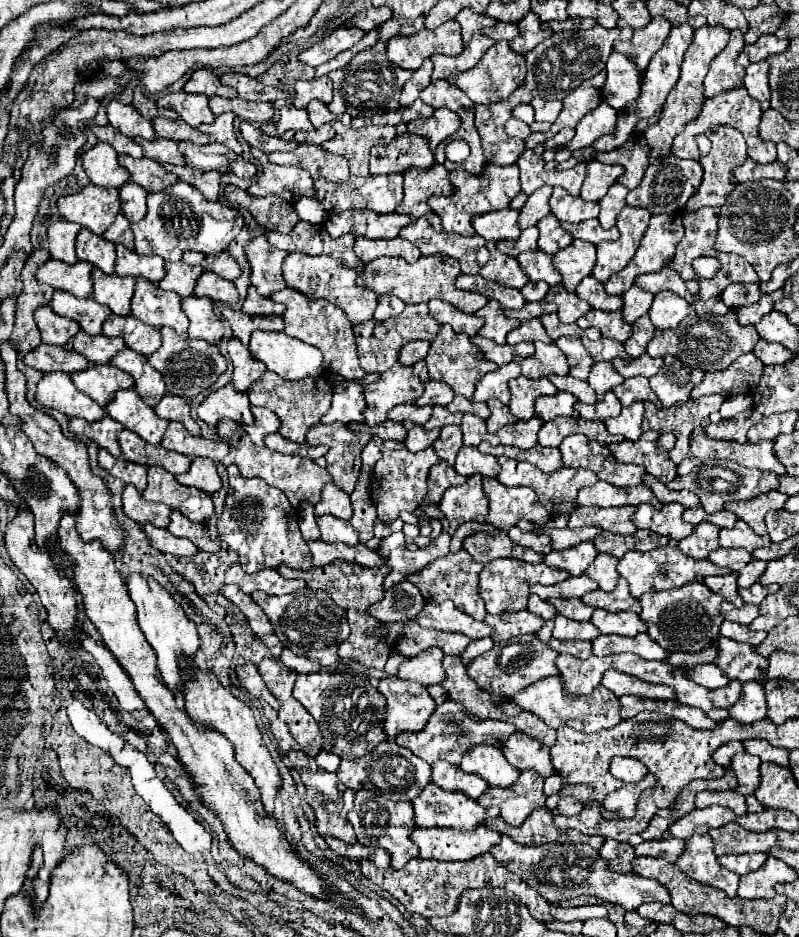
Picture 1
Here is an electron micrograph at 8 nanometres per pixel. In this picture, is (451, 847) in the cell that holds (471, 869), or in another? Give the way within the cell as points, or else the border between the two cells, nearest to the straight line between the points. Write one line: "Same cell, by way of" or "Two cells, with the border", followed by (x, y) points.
Two cells, with the border (419, 857), (423, 859), (432, 859), (439, 861), (465, 862), (466, 860), (472, 860), (472, 858), (477, 858), (478, 856), (490, 853)

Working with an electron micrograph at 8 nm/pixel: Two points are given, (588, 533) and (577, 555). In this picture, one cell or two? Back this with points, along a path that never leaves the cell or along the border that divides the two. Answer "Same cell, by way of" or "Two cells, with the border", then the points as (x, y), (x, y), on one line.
Two cells, with the border (553, 549), (566, 550), (566, 548), (572, 548), (572, 546), (577, 546), (578, 544), (580, 544), (580, 542), (594, 541)

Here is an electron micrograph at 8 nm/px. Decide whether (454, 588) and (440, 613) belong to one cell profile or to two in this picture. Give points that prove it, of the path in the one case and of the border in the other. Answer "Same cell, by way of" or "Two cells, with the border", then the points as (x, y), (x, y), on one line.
Two cells, with the border (427, 603), (442, 603), (451, 600), (458, 610), (469, 614), (476, 620), (484, 621)

